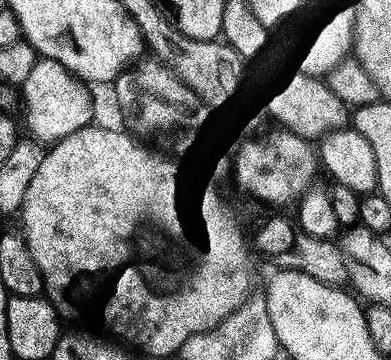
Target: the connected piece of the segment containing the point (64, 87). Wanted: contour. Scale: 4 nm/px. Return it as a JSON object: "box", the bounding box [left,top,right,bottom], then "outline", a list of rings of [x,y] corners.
{"box":[20,57,95,144],"outline":[[[37,57],[32,71],[20,88],[20,94],[22,91],[24,96],[27,133],[37,142],[53,144],[64,136],[91,125],[95,118],[94,98],[90,90],[91,87],[87,83],[75,77],[59,61]]]}

